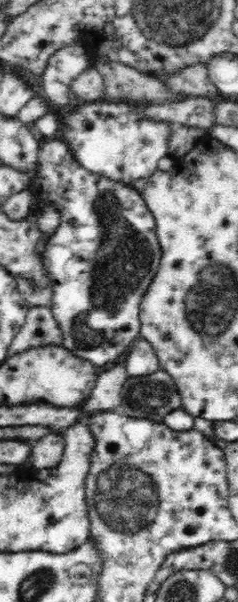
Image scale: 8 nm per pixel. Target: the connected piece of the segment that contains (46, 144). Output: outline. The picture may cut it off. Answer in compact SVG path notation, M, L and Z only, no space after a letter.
M44 140L37 162L40 162L36 179L27 189L35 199L34 214L41 210L42 203L48 201L53 209L58 209L60 224L49 237L49 245L44 245L43 262L53 289L52 311L54 320L58 323L63 339L59 344L79 358L88 360L95 366L102 367L116 361L123 353L129 351L140 335L141 297L149 289L153 275L161 261L161 248L155 233L155 218L147 207L147 225L113 225L113 223L131 223L123 211L135 207L141 211L146 207L142 194L131 184L107 180L97 172L85 169L76 160L72 150L65 141Z

